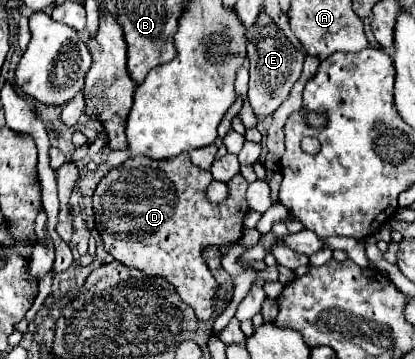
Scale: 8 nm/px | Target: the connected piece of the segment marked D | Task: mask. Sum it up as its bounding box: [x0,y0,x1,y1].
[93,152,249,322]

